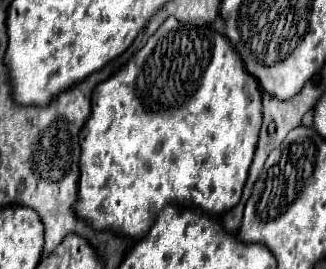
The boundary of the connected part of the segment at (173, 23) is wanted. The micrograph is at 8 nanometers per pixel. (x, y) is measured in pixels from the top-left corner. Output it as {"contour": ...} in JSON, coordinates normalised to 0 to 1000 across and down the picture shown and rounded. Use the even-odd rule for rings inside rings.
{"contour":[[[515,67],[479,126],[448,156],[448,171],[411,201],[411,216],[344,290],[325,305],[307,305],[288,335],[282,357],[282,416],[270,454],[258,461],[245,491],[245,543],[252,543],[252,587],[245,587],[245,677],[239,677],[239,751],[233,751],[233,788],[245,810],[270,818],[288,855],[356,855],[387,877],[423,885],[454,870],[466,848],[466,825],[479,818],[479,796],[528,751],[564,758],[564,766],[601,766],[650,803],[675,803],[693,781],[718,773],[742,729],[748,677],[761,662],[761,625],[791,535],[791,498],[804,468],[804,342],[785,305],[755,260],[748,230],[736,230],[736,201],[724,201],[724,178],[669,126],[644,97],[607,97],[607,89],[558,89],[540,67]]]}

